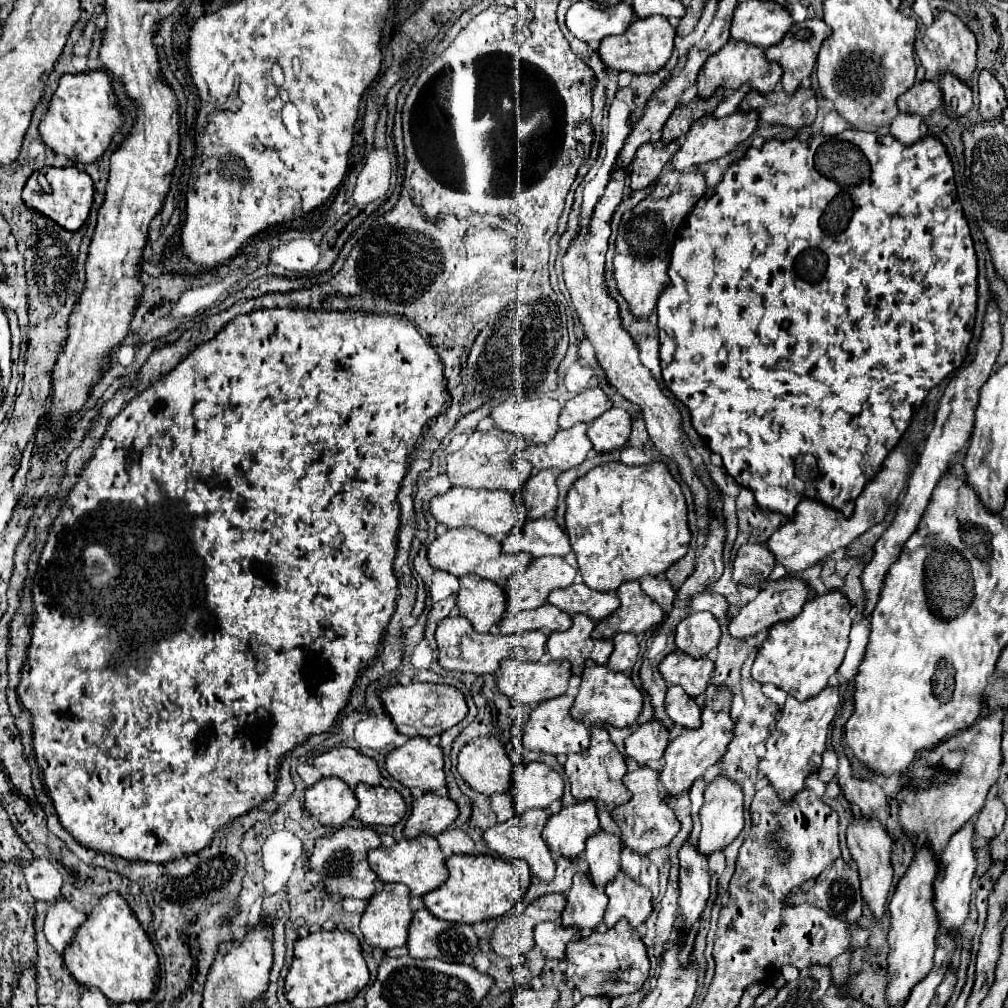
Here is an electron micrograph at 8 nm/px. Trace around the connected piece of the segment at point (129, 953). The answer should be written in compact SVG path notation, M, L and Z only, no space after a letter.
M109 892L99 898L93 912L77 928L71 944L63 950L63 962L77 982L99 988L117 1004L129 1000L143 1002L153 996L159 968L155 948L133 916L129 904L117 892Z

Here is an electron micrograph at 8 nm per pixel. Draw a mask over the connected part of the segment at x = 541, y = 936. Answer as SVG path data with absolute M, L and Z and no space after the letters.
M543 922L543 924L535 926L533 938L535 938L535 944L541 948L543 956L563 960L567 942L579 940L581 934L579 934L579 930L563 928L561 922Z

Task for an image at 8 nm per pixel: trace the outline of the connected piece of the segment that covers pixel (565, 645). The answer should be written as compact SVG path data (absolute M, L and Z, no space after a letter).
M585 614L573 616L573 624L565 632L553 632L547 640L547 652L553 660L569 660L573 666L573 674L579 676L583 672L583 664L593 650L593 620L585 618Z

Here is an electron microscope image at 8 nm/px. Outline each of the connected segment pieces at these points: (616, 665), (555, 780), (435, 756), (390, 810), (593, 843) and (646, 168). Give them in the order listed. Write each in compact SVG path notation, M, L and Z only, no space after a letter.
M617 634L613 638L613 644L615 644L615 650L613 654L609 656L609 662L607 662L607 668L613 670L613 672L623 672L623 674L629 674L631 668L635 666L637 662L637 656L639 656L639 644L637 644L637 638L633 634Z
M541 762L515 764L509 792L513 796L515 814L523 814L531 808L547 808L563 796L563 778Z
M409 738L403 746L393 748L385 756L385 770L399 780L407 788L417 788L423 792L435 792L437 788L445 786L445 774L443 774L443 750L439 746L431 746L427 738Z
M359 784L357 796L357 818L365 826L393 826L405 816L405 802L401 794L385 786Z
M603 830L587 840L585 858L589 862L589 876L595 886L605 886L619 874L621 848L621 838Z
M647 142L645 146L641 146L631 162L631 172L629 172L631 190L643 190L649 184L653 184L659 178L667 160L671 160L677 150L679 150L677 142L669 144Z

